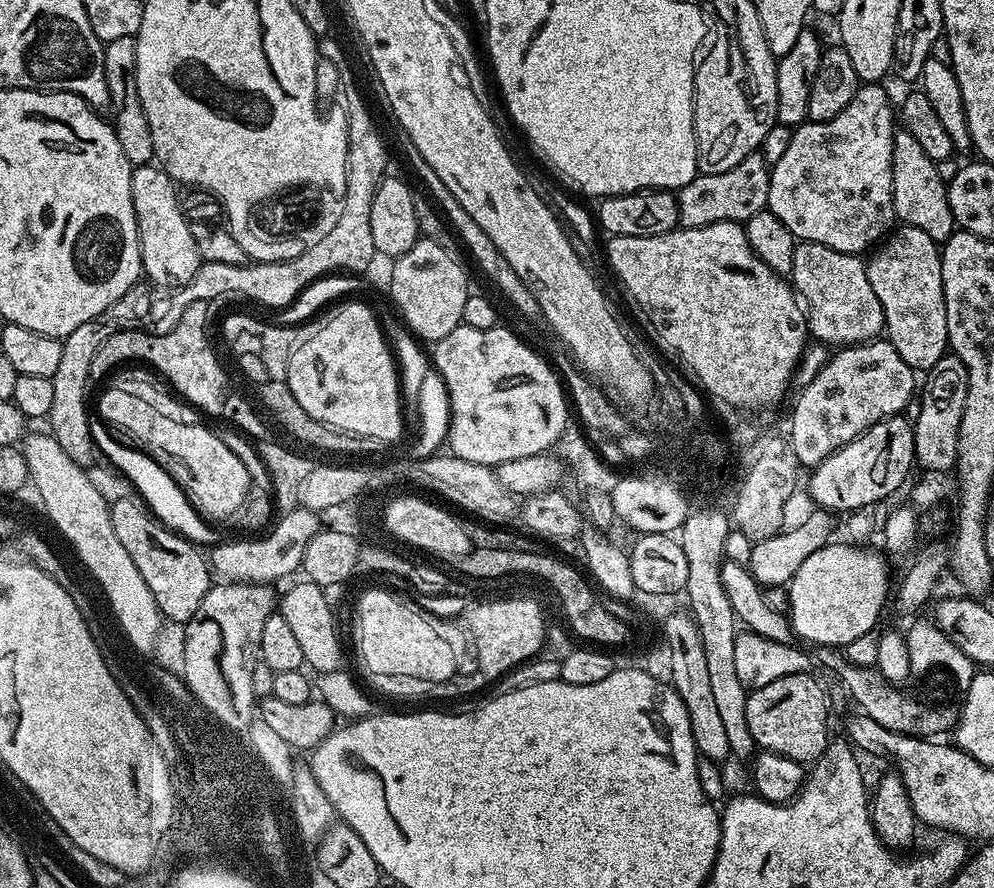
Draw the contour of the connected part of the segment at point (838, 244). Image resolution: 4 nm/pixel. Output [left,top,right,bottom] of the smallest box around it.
[767,82,896,254]

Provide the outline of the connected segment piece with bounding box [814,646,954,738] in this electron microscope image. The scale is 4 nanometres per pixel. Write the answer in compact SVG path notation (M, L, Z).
M818 646L814 652L814 658L819 665L821 663L840 678L849 694L861 707L859 709L863 715L872 718L874 722L881 723L888 730L894 730L906 736L928 738L947 729L949 731L953 727L954 720L951 715L948 717L949 709L947 707L937 710L929 710L927 707L922 708L913 695L906 696L900 692L902 690L887 681L875 667L862 668L850 663L841 649Z

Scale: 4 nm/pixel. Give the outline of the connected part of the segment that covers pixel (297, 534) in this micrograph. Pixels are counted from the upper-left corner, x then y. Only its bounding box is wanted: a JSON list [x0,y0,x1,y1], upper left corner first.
[211,506,321,585]

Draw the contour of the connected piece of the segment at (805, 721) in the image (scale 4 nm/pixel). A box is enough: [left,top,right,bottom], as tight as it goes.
[746,673,829,766]

